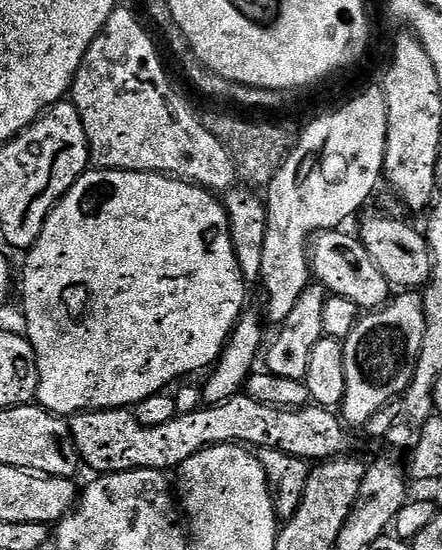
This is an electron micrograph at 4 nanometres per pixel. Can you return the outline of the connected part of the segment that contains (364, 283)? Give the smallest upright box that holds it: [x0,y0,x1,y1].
[312,231,392,311]

